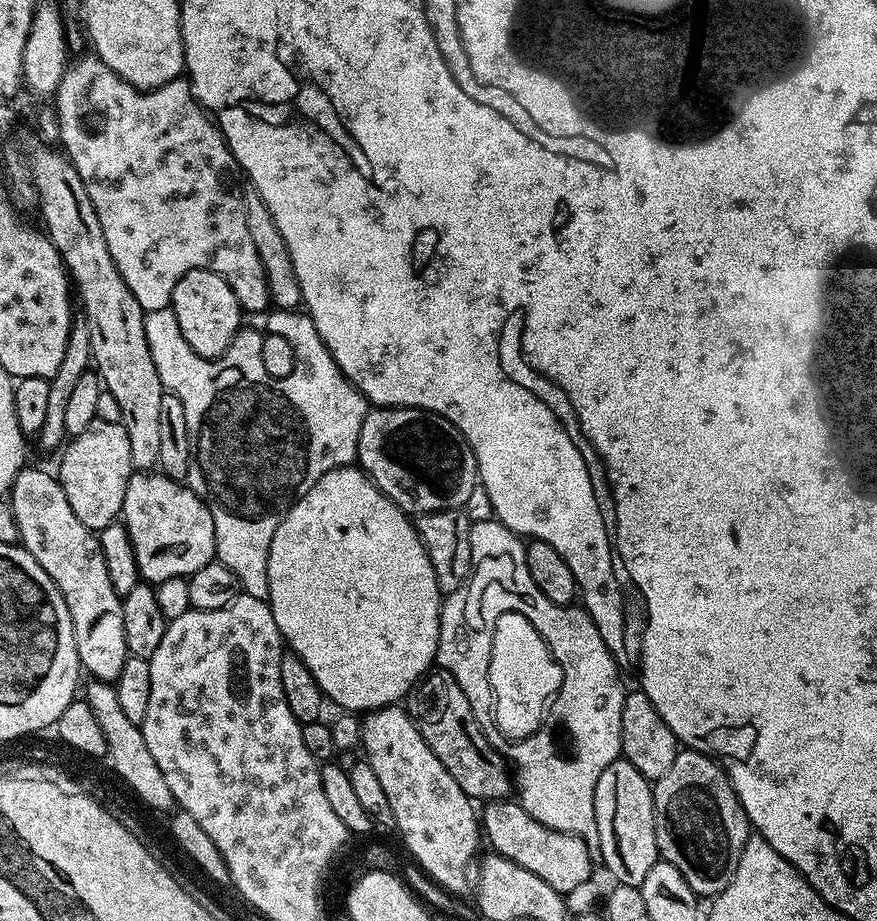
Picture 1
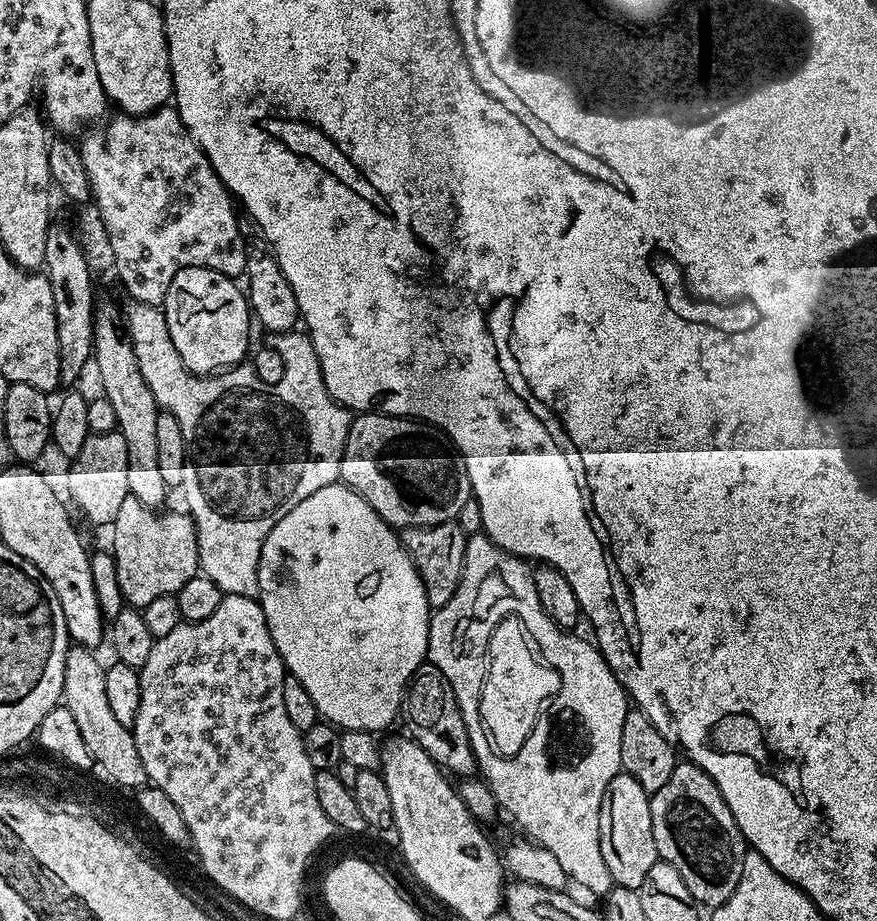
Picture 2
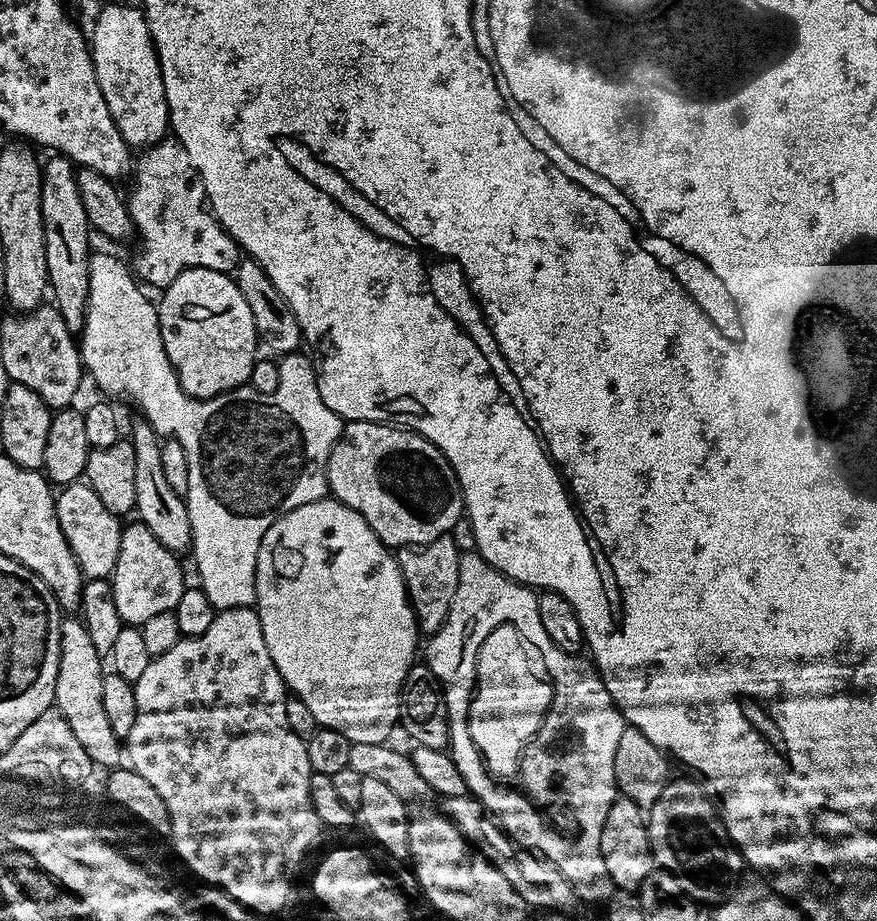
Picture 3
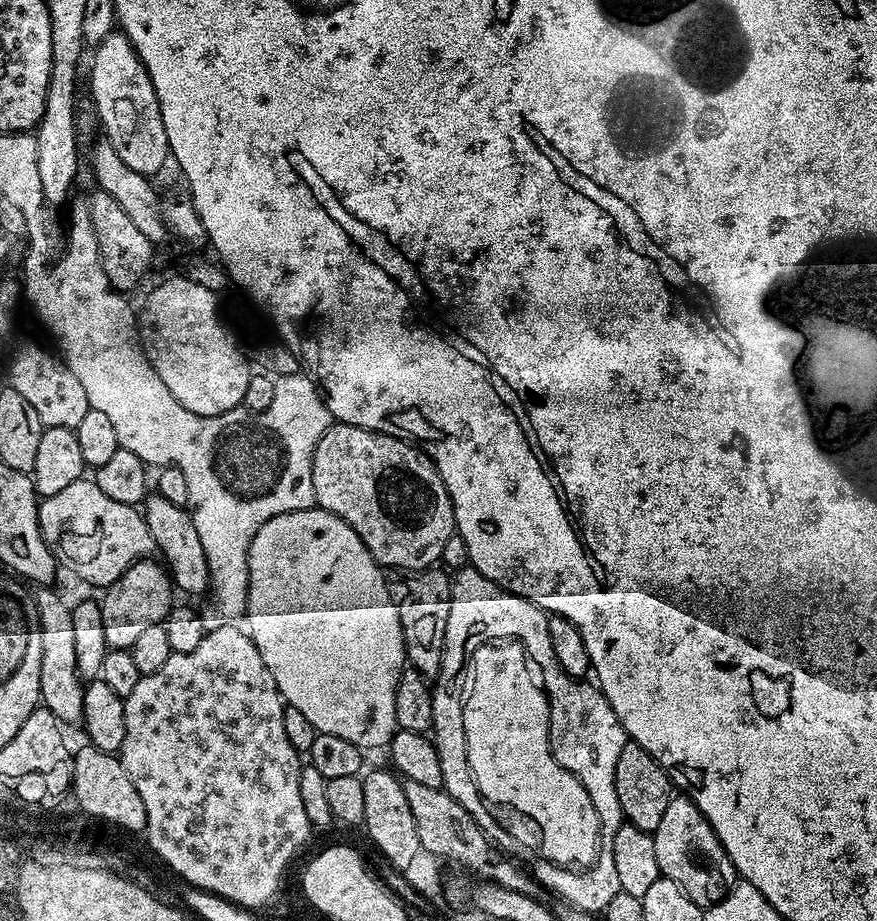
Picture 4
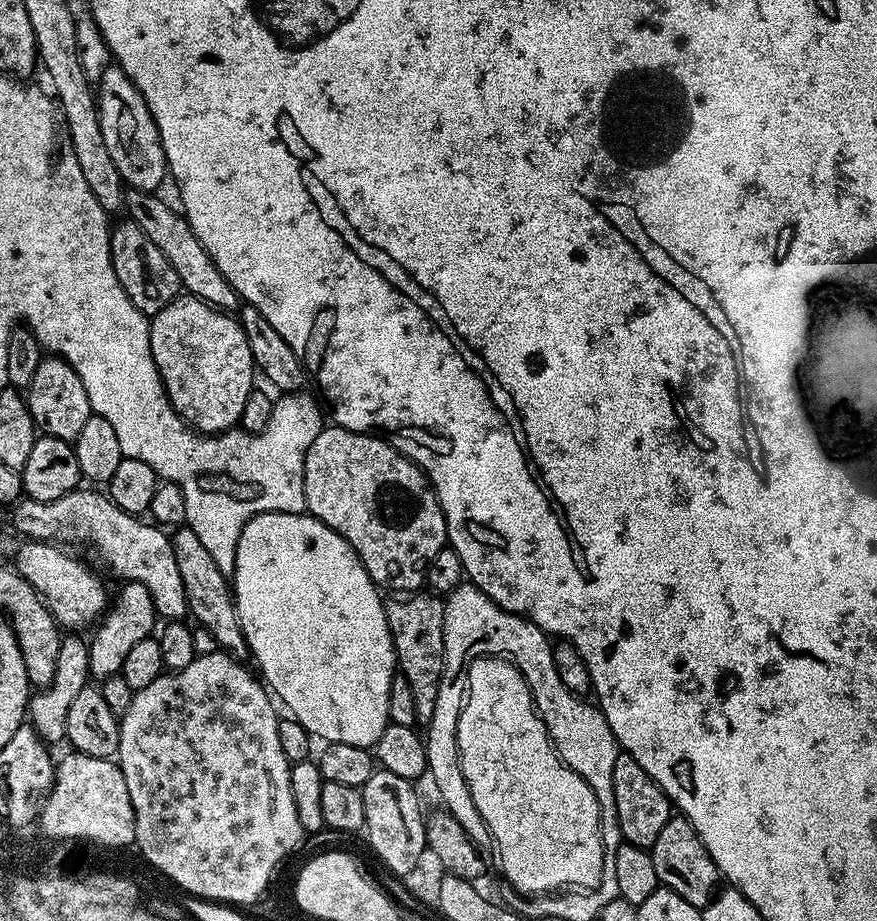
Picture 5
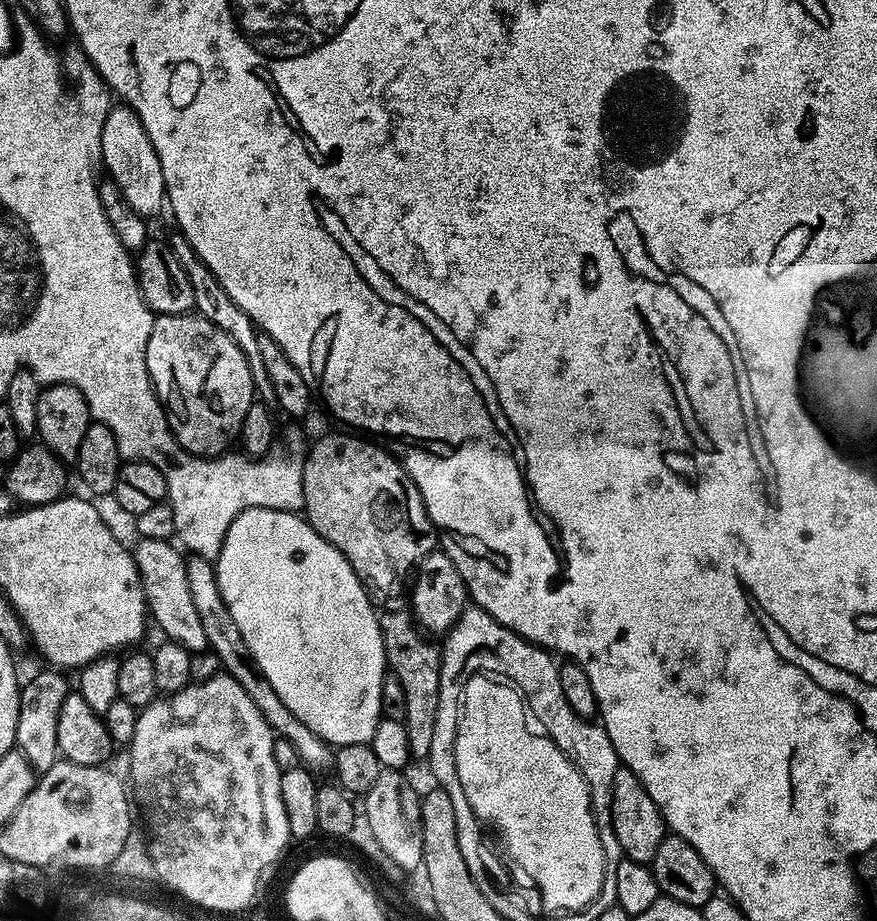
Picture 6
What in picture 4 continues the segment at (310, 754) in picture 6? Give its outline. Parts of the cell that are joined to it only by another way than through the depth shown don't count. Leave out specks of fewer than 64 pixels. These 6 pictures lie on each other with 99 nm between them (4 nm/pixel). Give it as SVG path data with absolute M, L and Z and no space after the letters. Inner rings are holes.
M152 494L145 499L142 505L142 513L146 526L150 528L150 535L156 543L155 551L159 559L166 565L166 571L175 587L180 588L188 596L203 597L208 592L208 579L210 570L206 566L206 549L202 547L202 538L198 538L198 530L192 521L191 511L187 507L179 508L174 506L167 498L162 498L158 494Z

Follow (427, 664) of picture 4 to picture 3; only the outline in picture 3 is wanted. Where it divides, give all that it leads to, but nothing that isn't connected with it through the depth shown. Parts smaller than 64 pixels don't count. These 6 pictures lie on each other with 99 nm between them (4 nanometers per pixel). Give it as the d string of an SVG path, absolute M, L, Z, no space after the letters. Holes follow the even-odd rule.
M446 535L429 544L421 544L419 548L395 549L394 555L404 579L404 589L408 591L412 612L416 615L417 629L425 637L435 636L446 622L454 593L458 591L458 566L462 555L458 546L451 535Z

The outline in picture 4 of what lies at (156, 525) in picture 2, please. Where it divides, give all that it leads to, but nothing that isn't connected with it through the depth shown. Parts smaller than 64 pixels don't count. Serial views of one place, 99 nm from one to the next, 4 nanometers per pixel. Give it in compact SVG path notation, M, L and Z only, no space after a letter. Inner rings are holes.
M147 558L130 565L122 576L106 589L103 593L104 600L102 599L100 604L102 626L106 629L106 642L109 648L131 650L135 640L148 627L163 624L174 606L172 592L174 593L174 585L163 563Z

